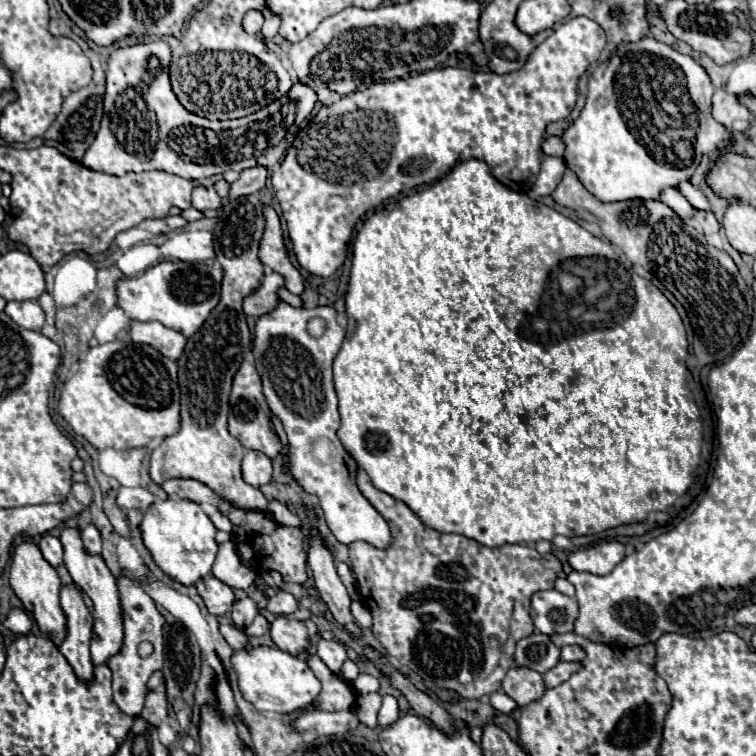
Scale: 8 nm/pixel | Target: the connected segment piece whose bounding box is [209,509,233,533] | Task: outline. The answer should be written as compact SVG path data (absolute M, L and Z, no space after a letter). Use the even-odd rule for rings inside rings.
M213 509L211 513L209 513L209 519L213 521L213 525L217 527L217 529L223 529L223 531L227 531L227 533L231 533L231 521L221 513L221 511L217 511L217 509Z

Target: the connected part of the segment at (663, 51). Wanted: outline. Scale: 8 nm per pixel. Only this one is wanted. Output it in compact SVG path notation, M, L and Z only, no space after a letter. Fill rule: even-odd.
M645 37L645 39L637 41L637 43L625 43L625 47L619 47L603 65L599 65L593 71L593 75L589 79L587 103L585 103L581 115L569 125L569 129L561 137L565 141L565 145L567 145L563 159L567 163L567 167L577 175L577 179L583 183L583 187L591 195L595 195L599 201L611 203L611 201L627 201L627 199L661 199L663 189L667 189L667 187L677 189L677 185L681 181L689 181L691 179L691 175L695 173L695 169L697 169L699 161L703 159L703 155L711 155L711 153L715 153L715 151L719 151L723 147L731 147L735 143L731 131L727 131L711 115L711 93L713 93L713 83L711 83L707 71L693 57L681 55L673 47L669 47L665 43L659 43L653 37Z

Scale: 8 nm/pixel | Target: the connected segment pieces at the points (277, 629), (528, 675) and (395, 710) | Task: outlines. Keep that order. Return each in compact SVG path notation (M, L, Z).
M277 617L271 623L271 639L281 651L289 655L307 653L311 647L307 627L291 617Z
M511 667L503 679L503 691L517 703L519 709L539 701L547 685L537 671L529 671L525 667Z
M391 695L383 697L383 705L379 709L379 725L385 729L389 725L393 725L399 719L399 707L397 707L397 699Z

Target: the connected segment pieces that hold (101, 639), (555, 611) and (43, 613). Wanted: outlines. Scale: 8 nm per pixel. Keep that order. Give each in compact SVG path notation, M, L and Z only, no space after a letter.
M63 529L61 543L65 549L65 567L73 581L91 597L93 601L93 637L91 637L91 661L93 665L105 665L123 647L123 609L119 599L119 589L115 577L109 573L101 555L87 555L77 529Z
M539 591L531 599L531 619L539 631L573 631L579 605L563 593Z
M23 541L21 545L15 547L13 551L13 561L11 561L11 571L9 571L9 583L15 591L15 595L21 599L25 611L33 617L37 623L39 631L53 641L55 647L61 647L67 635L67 619L65 613L59 605L59 591L61 591L61 579L53 567L45 561L41 555L39 547L31 541Z

